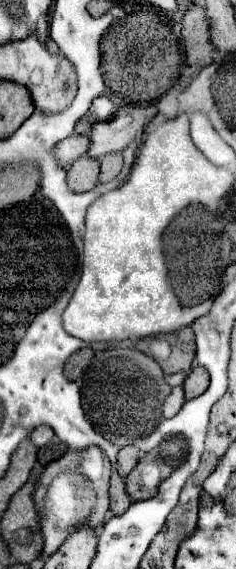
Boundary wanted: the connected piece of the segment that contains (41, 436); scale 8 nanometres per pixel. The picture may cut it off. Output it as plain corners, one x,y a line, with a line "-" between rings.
39,426
39,428
35,428
33,432
31,432
31,442
37,446
37,448
41,448
41,446
47,446
49,442
51,442
51,438
53,438
53,430
49,428
49,426

